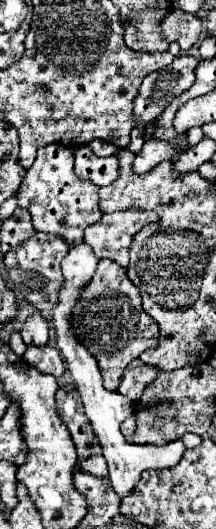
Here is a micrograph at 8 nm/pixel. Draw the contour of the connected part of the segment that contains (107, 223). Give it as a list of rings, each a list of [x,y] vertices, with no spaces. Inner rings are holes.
[[[113,212],[85,230],[85,242],[93,248],[97,258],[109,258],[117,264],[129,264],[129,244],[133,236],[149,222],[155,222],[155,212]]]

